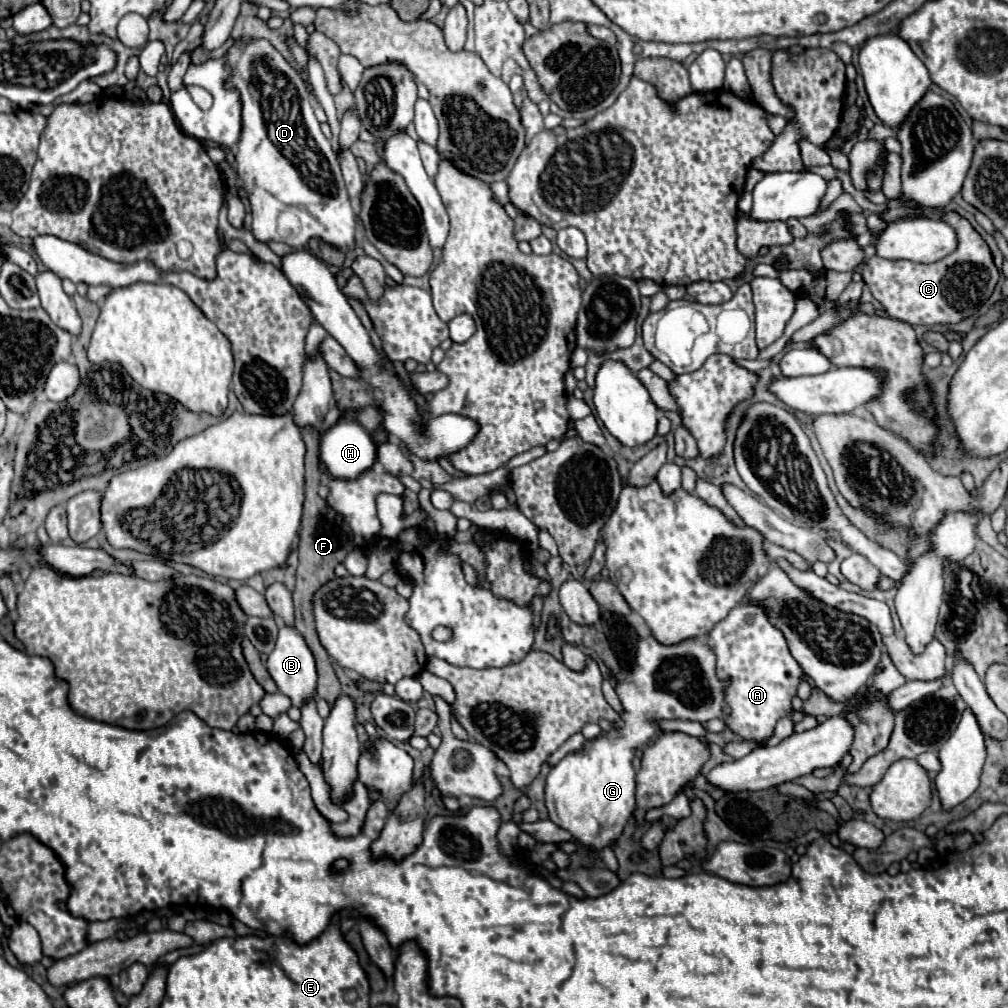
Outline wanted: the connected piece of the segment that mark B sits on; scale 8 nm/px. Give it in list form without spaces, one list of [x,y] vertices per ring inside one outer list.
[[[281,627],[279,629],[279,639],[275,649],[267,657],[267,671],[277,683],[279,691],[291,699],[293,707],[303,707],[307,705],[315,691],[317,691],[317,671],[315,671],[315,659],[305,643],[305,639],[293,629],[293,627]]]

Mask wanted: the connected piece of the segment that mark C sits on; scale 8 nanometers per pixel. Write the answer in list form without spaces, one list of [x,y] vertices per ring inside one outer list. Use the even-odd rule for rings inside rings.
[[[941,211],[941,219],[951,225],[957,235],[957,249],[947,257],[929,265],[871,257],[861,267],[863,281],[893,319],[911,325],[957,323],[973,315],[991,297],[999,281],[999,271],[993,263],[989,245],[971,227],[971,223],[955,211]]]

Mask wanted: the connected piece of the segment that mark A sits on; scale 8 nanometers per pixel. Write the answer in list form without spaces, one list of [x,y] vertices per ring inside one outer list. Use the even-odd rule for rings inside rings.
[[[743,599],[737,607],[733,607],[733,611],[723,621],[719,621],[707,633],[707,645],[713,649],[713,653],[717,657],[717,677],[721,681],[729,679],[729,685],[725,687],[725,703],[729,707],[729,713],[723,717],[725,727],[745,741],[759,743],[759,741],[771,739],[775,725],[777,725],[777,719],[791,717],[791,713],[793,713],[791,701],[797,695],[799,685],[807,679],[801,665],[793,659],[783,631],[777,629],[769,621],[769,613],[765,611],[763,605],[751,603],[749,599]]]

